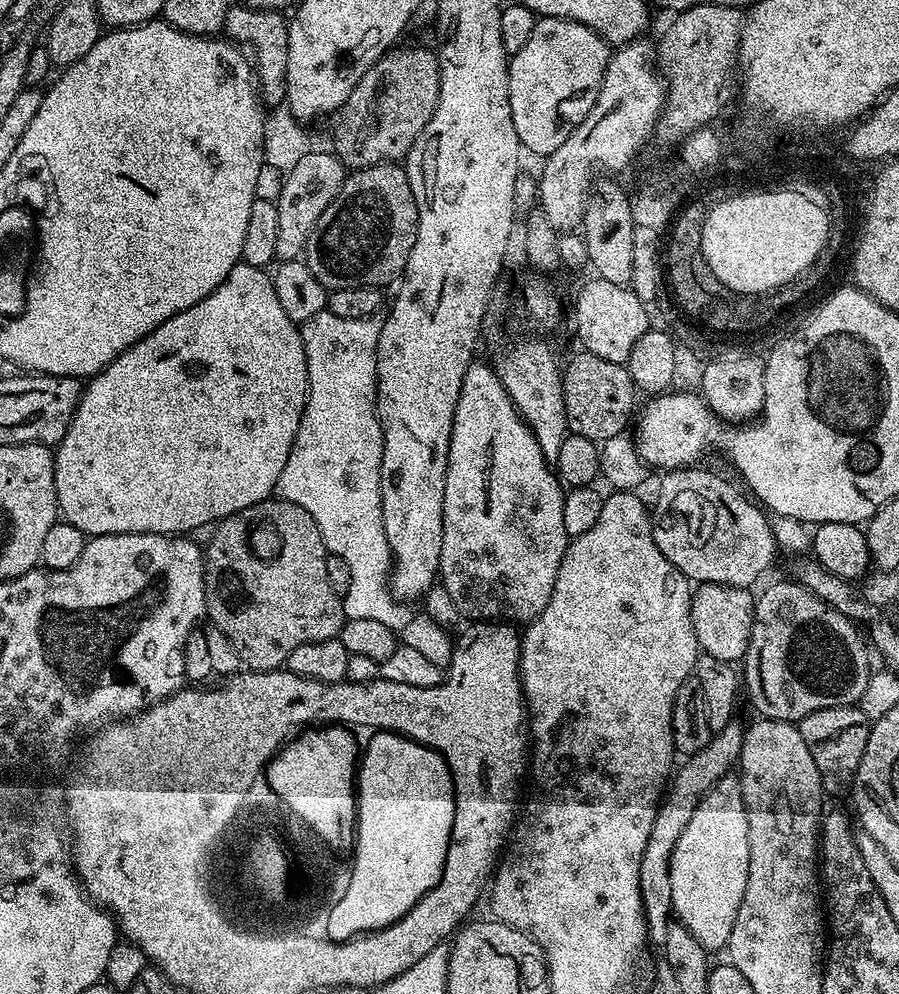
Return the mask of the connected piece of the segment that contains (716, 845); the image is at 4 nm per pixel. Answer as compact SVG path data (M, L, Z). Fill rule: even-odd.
M729 774L705 794L670 858L670 898L675 919L707 950L727 949L749 874L748 811L739 779Z

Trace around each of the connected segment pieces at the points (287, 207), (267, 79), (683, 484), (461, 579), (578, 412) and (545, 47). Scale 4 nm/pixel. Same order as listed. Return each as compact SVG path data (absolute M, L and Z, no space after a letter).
M308 150L286 175L282 190L274 201L278 210L277 261L298 260L305 255L308 239L318 218L322 218L322 210L326 210L326 206L330 206L342 190L346 165L338 159L335 151L327 151Z
M247 3L229 7L223 35L254 57L254 76L263 103L275 106L286 100L286 62L288 61L288 20L285 13L270 8L254 8Z
M700 466L678 468L669 471L665 476L668 477L661 482L660 493L656 496L656 508L654 504L650 512L652 537L658 550L662 550L665 558L687 580L697 585L721 584L751 589L752 583L771 566L772 559L778 556L772 521L766 515L765 509L749 499L743 491L740 493L730 481L723 480L712 472L703 472Z
M474 362L466 370L466 378L462 390L458 394L458 406L454 410L454 426L450 434L450 454L446 466L446 494L442 502L442 558L440 559L439 583L444 585L450 599L454 602L461 617L469 616L472 622L507 622L513 626L524 626L538 618L542 610L546 610L546 602L550 602L550 594L554 594L554 578L558 578L558 566L562 566L562 558L568 549L569 536L566 534L566 522L562 519L562 502L565 489L556 475L553 465L542 454L538 446L538 438L526 426L526 422L516 412L510 394L506 394L506 386L498 378L495 367L491 363Z
M577 350L569 358L568 365L563 365L562 394L566 402L569 433L603 442L615 436L625 435L627 428L624 427L627 424L629 427L637 407L638 389L625 365L606 362L606 358L598 358L598 354Z
M557 16L537 19L534 34L522 46L522 50L511 53L508 62L508 97L510 114L514 118L514 130L520 139L521 149L533 152L539 158L546 158L570 138L572 131L590 114L600 93L602 78L606 74L610 46L594 30L573 20Z

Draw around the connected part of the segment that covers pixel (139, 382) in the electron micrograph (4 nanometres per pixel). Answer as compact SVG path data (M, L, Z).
M243 262L236 264L234 270L230 270L227 278L209 296L202 298L202 302L190 306L186 311L179 312L174 318L170 318L162 326L158 326L149 336L142 338L134 346L130 346L121 356L114 358L114 362L106 365L103 372L96 373L83 385L74 418L70 422L66 434L54 448L56 458L54 462L54 486L56 487L56 507L59 515L62 517L63 523L78 526L78 530L82 530L85 537L88 538L105 536L106 534L126 534L127 532L158 532L161 536L170 536L173 534L192 534L195 528L200 528L203 524L215 525L217 522L225 520L227 516L232 516L235 512L241 512L250 506L260 504L275 493L278 474L282 474L282 466L286 466L286 458L294 446L294 434L298 434L298 422L304 413L304 402L307 398L308 367L306 366L306 350L300 337L300 328L286 314L286 310L282 310L282 306L278 302L278 294L274 294L271 275L265 269L255 268Z

